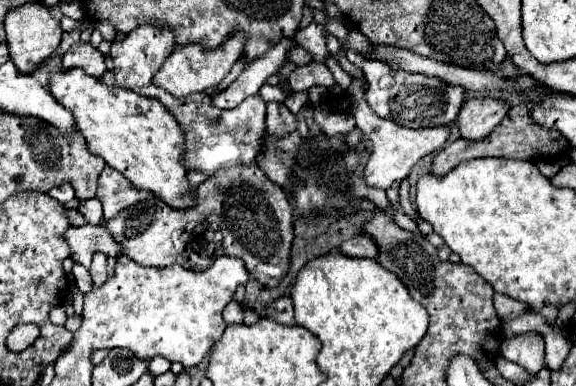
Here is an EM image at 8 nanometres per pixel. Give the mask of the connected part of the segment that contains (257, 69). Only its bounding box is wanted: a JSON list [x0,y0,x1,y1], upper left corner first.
[215,39,295,109]

